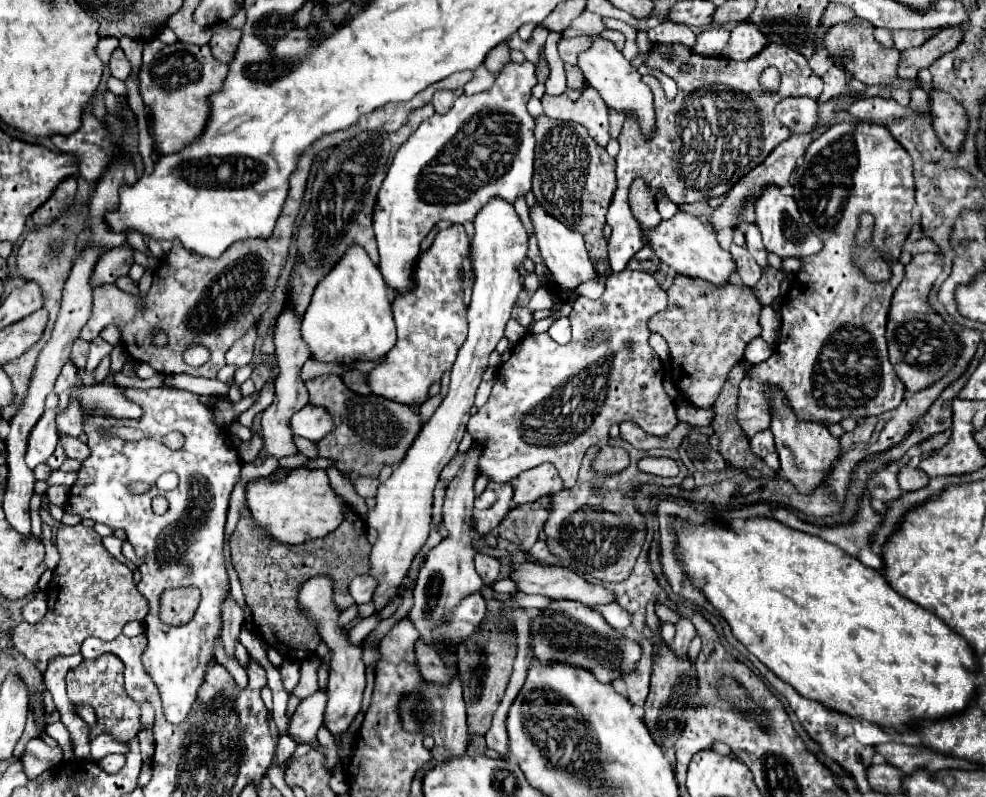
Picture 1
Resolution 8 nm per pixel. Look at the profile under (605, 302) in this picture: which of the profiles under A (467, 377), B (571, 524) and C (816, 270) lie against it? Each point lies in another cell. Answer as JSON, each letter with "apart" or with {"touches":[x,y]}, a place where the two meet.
{"A":{"touches":[467,423]},"B":{"touches":[578,470]},"C":"apart"}

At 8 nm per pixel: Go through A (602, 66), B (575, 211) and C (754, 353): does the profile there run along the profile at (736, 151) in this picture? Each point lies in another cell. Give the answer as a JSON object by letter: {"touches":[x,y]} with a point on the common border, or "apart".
{"A":{"touches":[641,125]},"B":{"touches":[614,190]},"C":"apart"}

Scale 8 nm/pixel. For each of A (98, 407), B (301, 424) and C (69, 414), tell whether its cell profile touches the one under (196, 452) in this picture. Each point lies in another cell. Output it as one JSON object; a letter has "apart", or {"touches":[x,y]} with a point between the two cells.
{"A":{"touches":[120,417]},"B":"apart","C":{"touches":[83,422]}}

